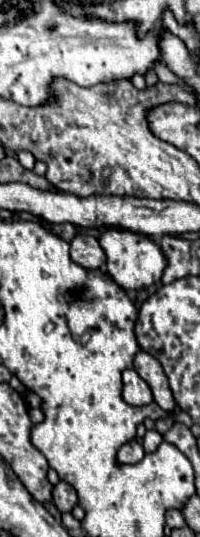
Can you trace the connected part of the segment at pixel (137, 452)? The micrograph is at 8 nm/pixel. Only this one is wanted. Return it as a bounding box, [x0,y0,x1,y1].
[117,441,145,463]

